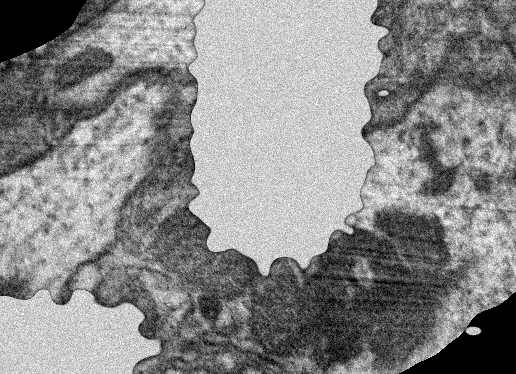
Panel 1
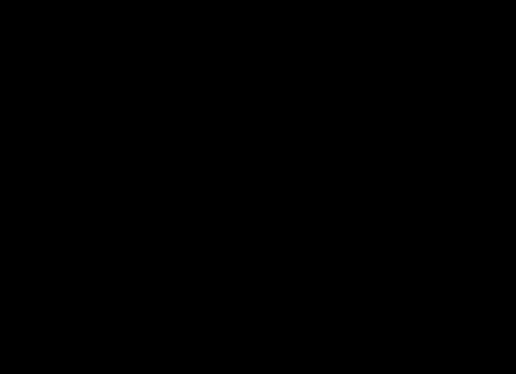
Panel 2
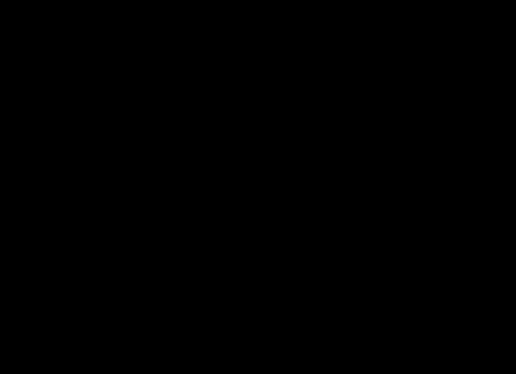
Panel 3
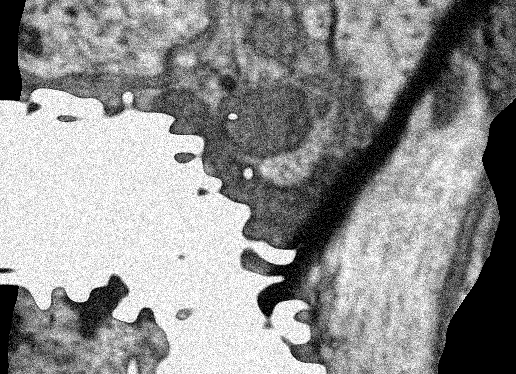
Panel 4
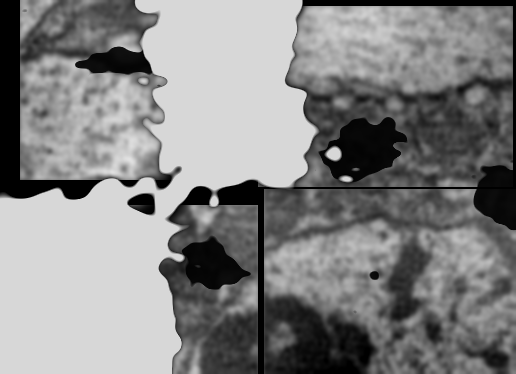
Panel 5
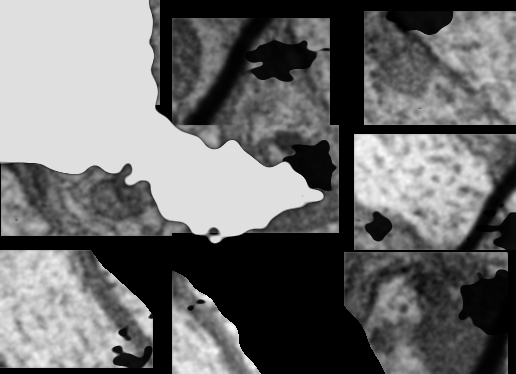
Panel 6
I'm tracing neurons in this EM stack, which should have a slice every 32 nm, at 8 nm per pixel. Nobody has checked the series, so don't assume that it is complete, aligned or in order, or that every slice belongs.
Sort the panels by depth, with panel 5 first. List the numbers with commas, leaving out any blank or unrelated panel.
5, 4, 1, 6

